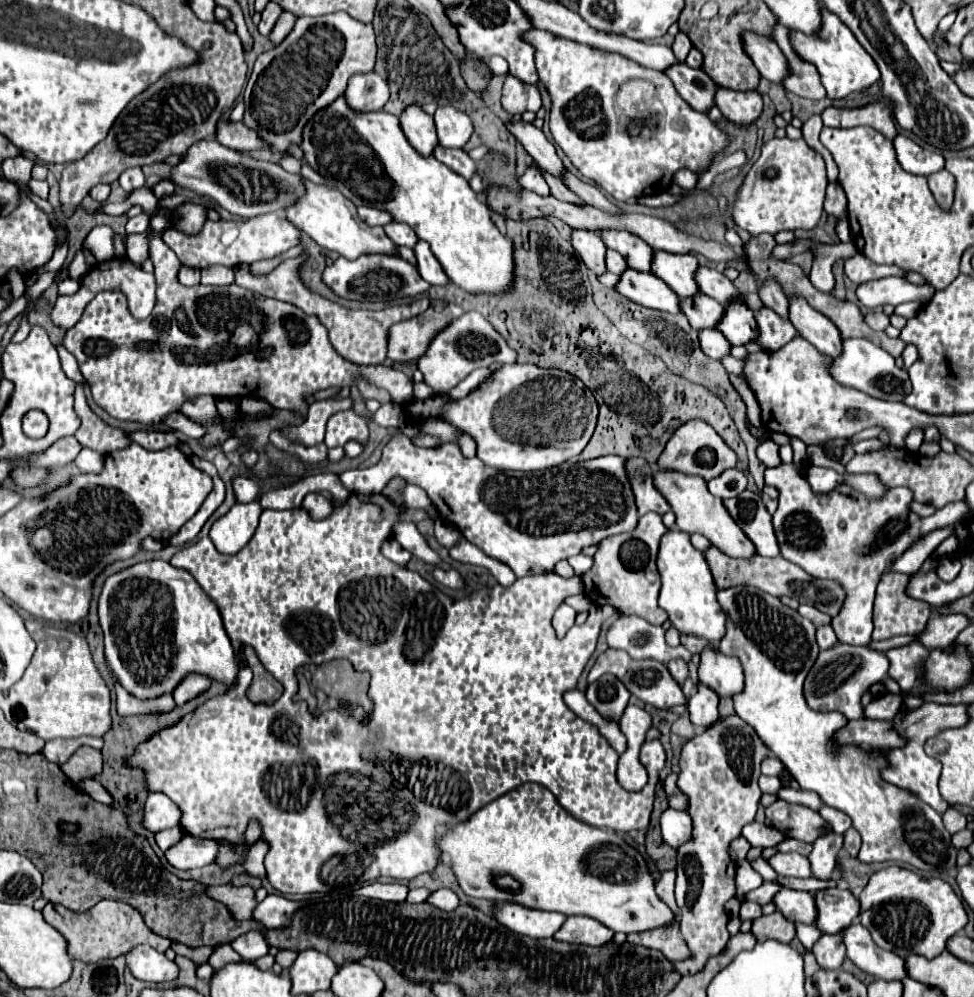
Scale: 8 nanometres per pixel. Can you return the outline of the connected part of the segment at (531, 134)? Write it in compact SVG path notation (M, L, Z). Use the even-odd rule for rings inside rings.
M525 121L507 123L507 127L517 137L517 141L521 141L525 151L533 157L533 161L539 163L541 169L551 171L551 175L555 175L555 177L559 177L559 175L563 175L563 171L567 171L555 153L555 145L547 141L547 137L543 135L541 129L533 127L531 123L525 123Z

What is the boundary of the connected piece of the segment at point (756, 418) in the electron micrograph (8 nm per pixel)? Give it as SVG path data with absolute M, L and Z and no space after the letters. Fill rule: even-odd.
M729 375L729 377L735 389L737 389L741 397L743 397L743 401L745 401L745 405L747 405L747 415L750 422L755 427L761 428L766 434L770 434L770 431L768 429L765 429L765 427L763 427L762 425L761 410L758 405L758 402L755 396L753 395L753 393L747 387L747 385L743 383L743 379L741 379L739 376L736 375Z

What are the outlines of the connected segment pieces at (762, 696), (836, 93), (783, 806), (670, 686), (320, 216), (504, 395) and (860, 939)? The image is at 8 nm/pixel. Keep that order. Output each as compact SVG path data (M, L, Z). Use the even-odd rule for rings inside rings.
M757 587L723 589L717 593L717 601L727 613L727 633L721 639L719 649L725 651L725 655L737 657L745 669L745 689L733 697L737 715L749 727L753 727L763 745L783 761L801 789L819 793L825 805L835 807L851 817L853 827L857 827L863 839L857 859L863 863L903 861L917 869L933 873L953 871L957 849L953 847L951 835L941 823L941 815L933 807L927 807L927 803L923 803L915 793L907 793L903 787L895 787L893 783L883 781L881 771L889 767L887 753L883 749L865 749L859 745L837 743L833 735L845 727L847 717L839 715L839 711L819 713L807 707L807 701L803 697L803 681L819 653L813 623L809 619L803 619L797 611L785 607L777 597L767 595Z
M823 7L823 27L817 35L805 35L799 31L791 31L791 43L795 51L809 63L817 67L821 73L821 83L827 89L829 99L843 99L851 93L865 91L873 83L879 81L879 67L873 61L873 57L861 47L857 37L849 31L847 25L841 23L841 19L833 13L829 13Z
M781 799L769 805L765 809L765 815L773 827L785 829L789 831L789 837L801 839L805 843L813 843L821 827L829 827L829 823L819 813Z
M607 649L605 653L601 653L595 665L589 671L587 681L588 683L595 682L599 677L606 673L613 673L617 675L623 685L631 691L631 695L635 695L637 699L641 699L643 703L647 705L653 705L657 709L661 707L673 707L673 705L687 705L687 697L683 695L681 691L681 685L675 683L673 675L667 671L667 667L659 661L635 661L635 659L629 659L627 651L621 651L621 649Z
M307 181L305 185L307 185L305 197L299 199L295 205L291 205L285 211L285 215L297 229L307 233L317 245L329 251L337 251L339 255L347 259L357 259L359 255L367 255L367 253L369 255L385 255L385 253L399 255L399 247L391 243L383 227L369 227L367 223L363 223L357 215L355 205L347 197L343 197L343 193L325 185L315 185L311 181Z
M505 365L491 373L475 391L465 399L451 401L443 407L447 423L469 433L477 443L477 457L495 469L511 471L539 471L561 465L577 457L589 443L597 423L597 403L593 393L571 373L559 369L541 369L537 365Z
M855 921L851 927L843 931L847 957L865 973L879 977L879 979L905 979L907 969L903 967L905 959L883 951L869 935L867 927L863 927L859 921Z

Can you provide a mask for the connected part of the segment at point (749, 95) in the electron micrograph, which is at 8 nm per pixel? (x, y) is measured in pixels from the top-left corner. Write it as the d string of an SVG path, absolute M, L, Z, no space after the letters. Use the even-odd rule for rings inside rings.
M715 85L715 105L727 119L739 125L753 123L763 109L763 101L757 91L731 91L719 85Z

